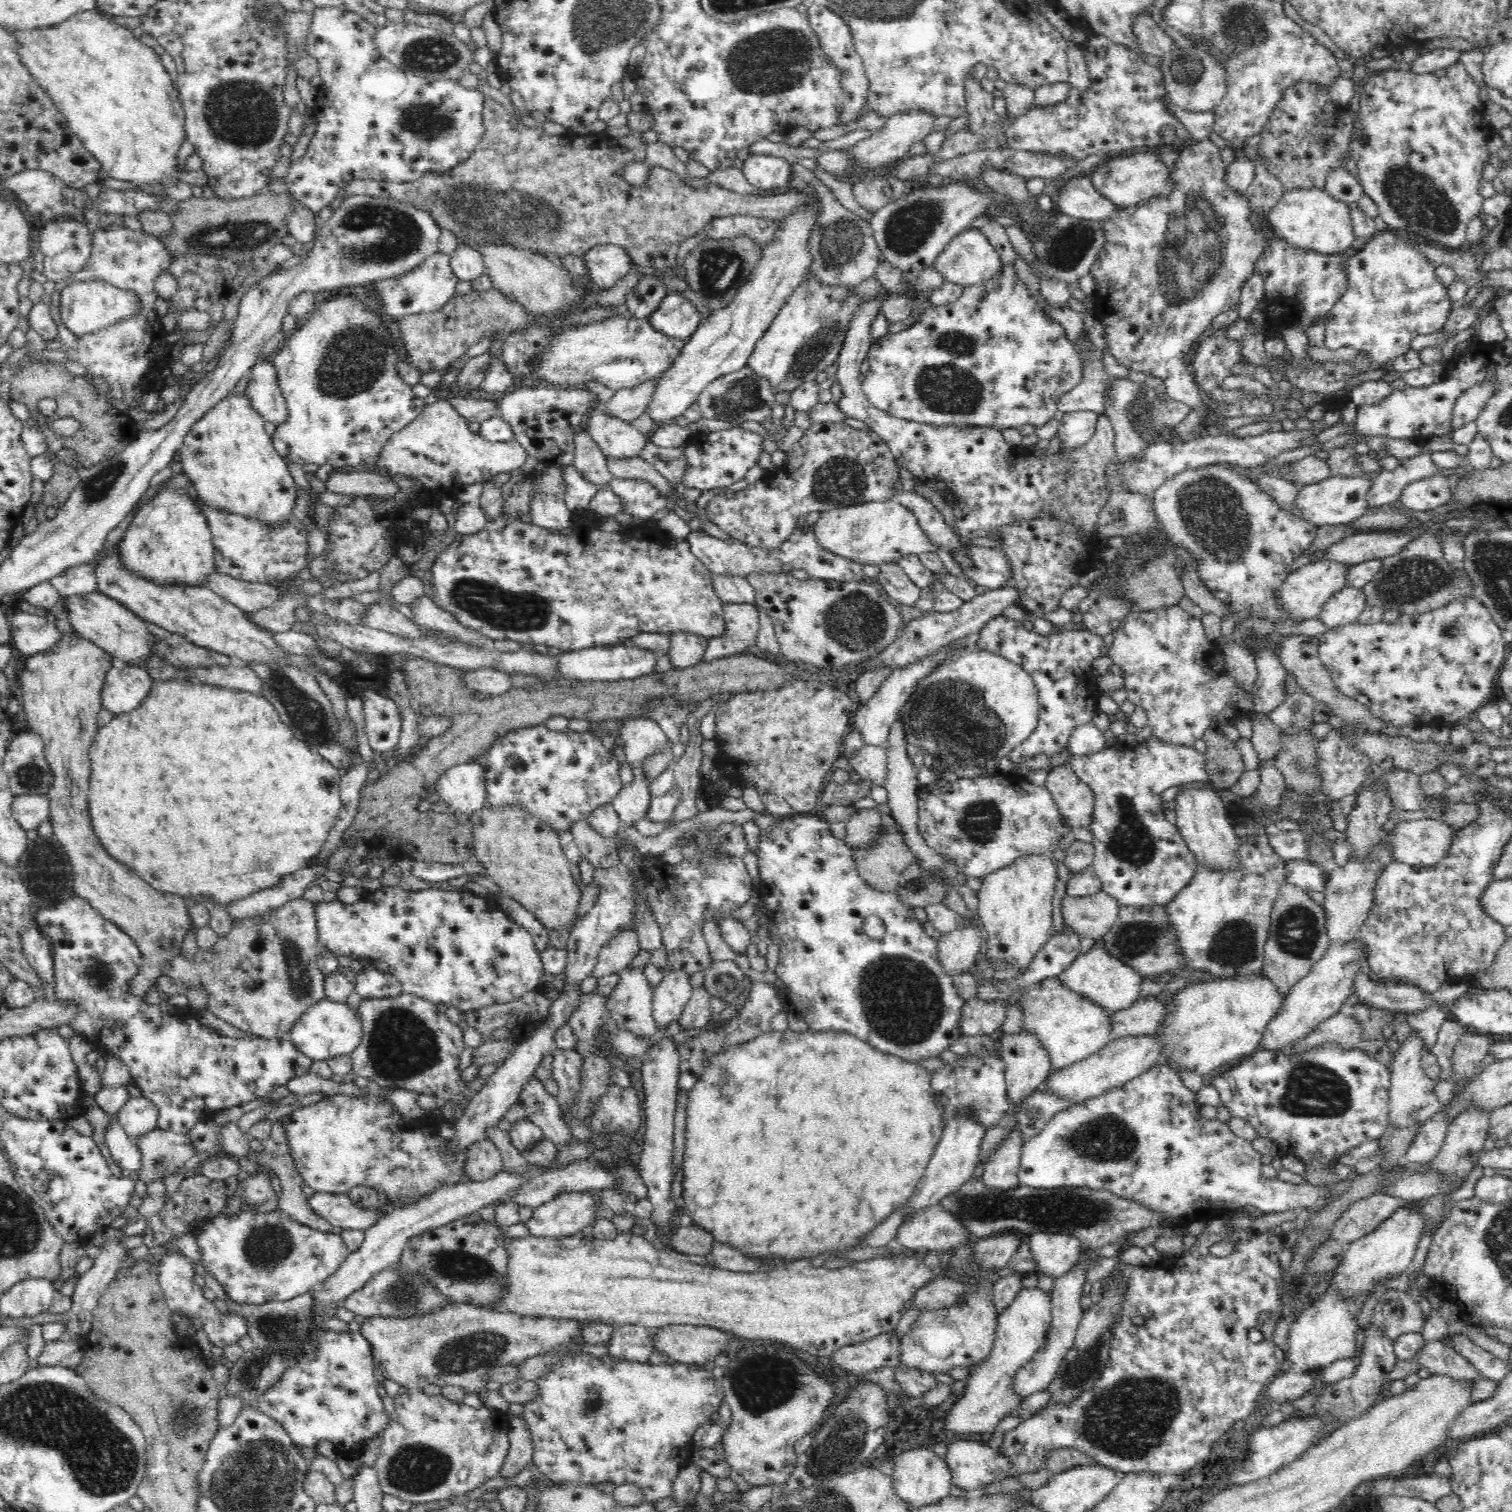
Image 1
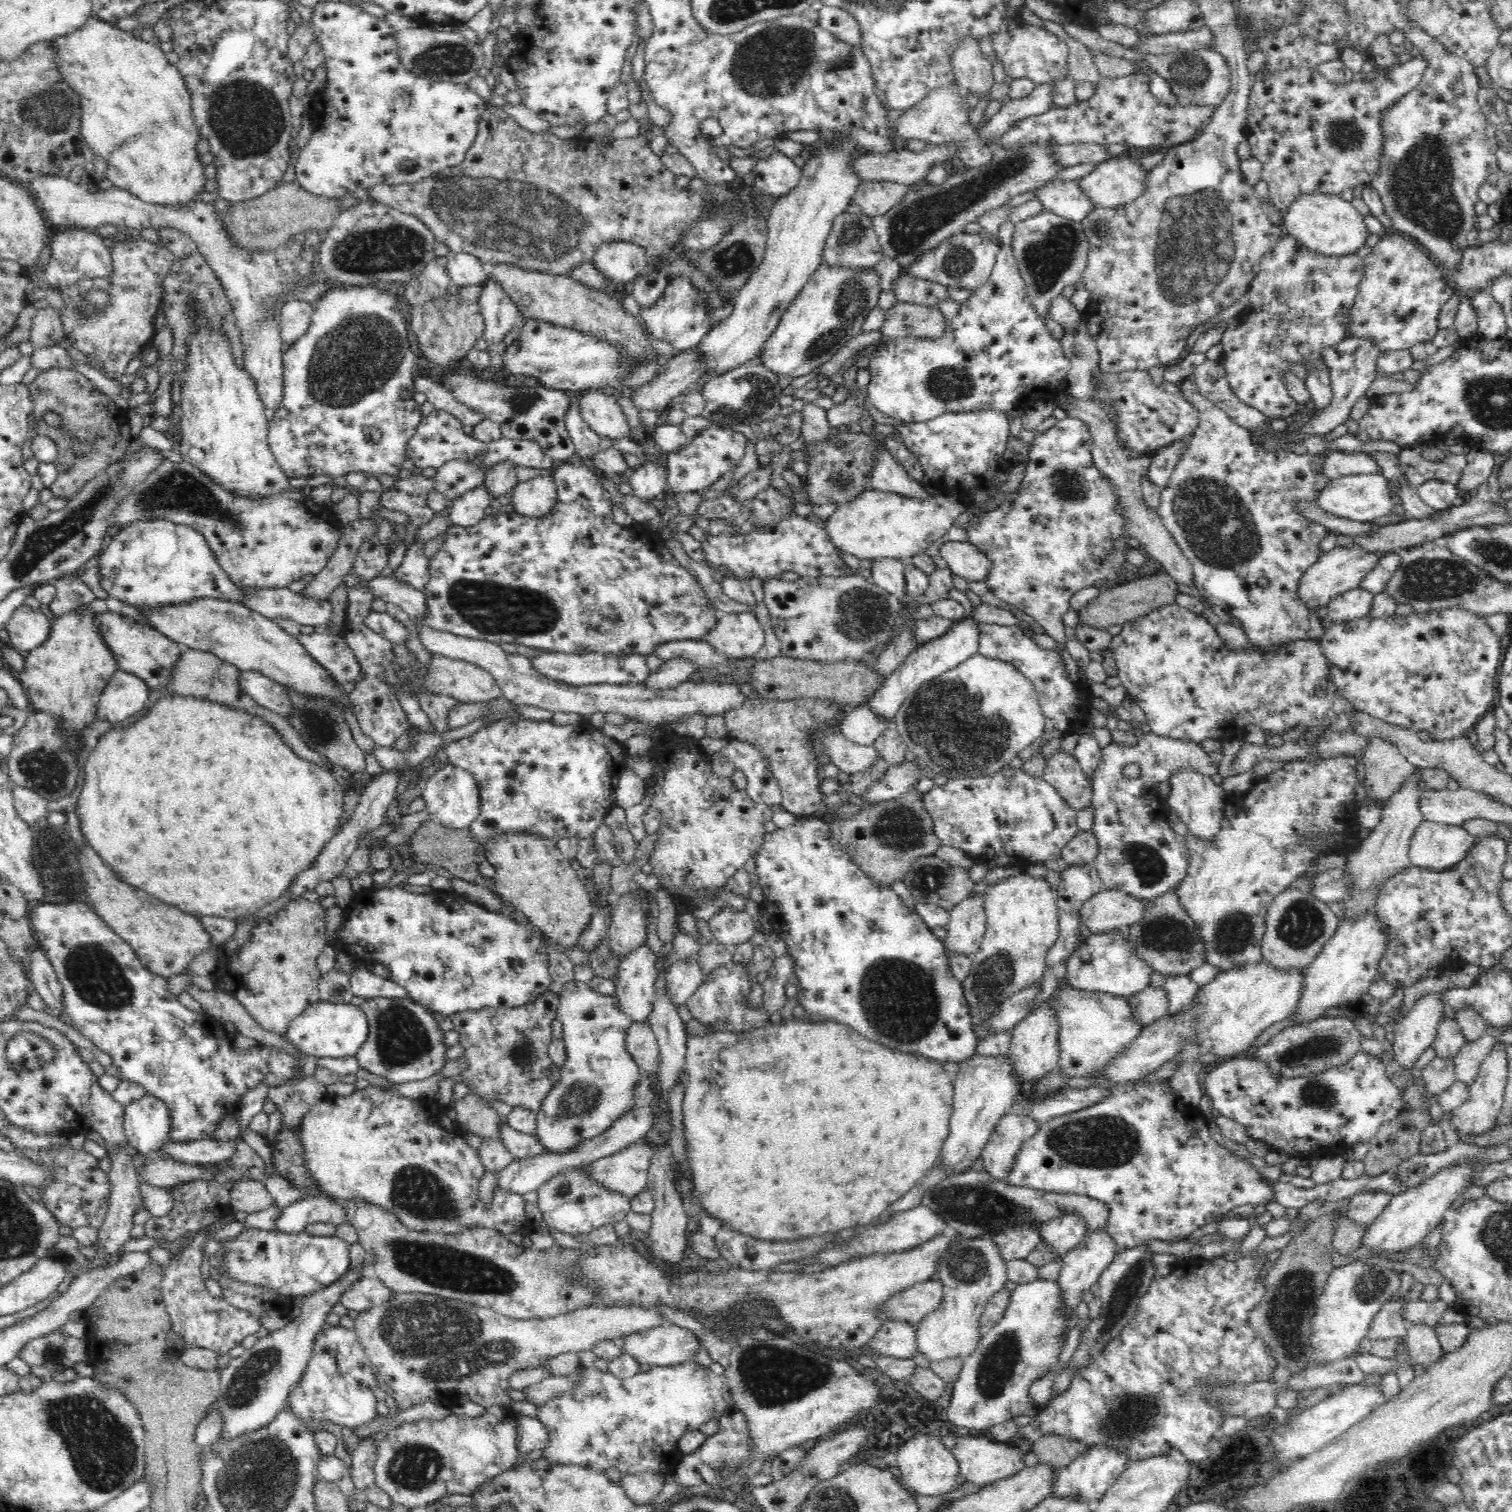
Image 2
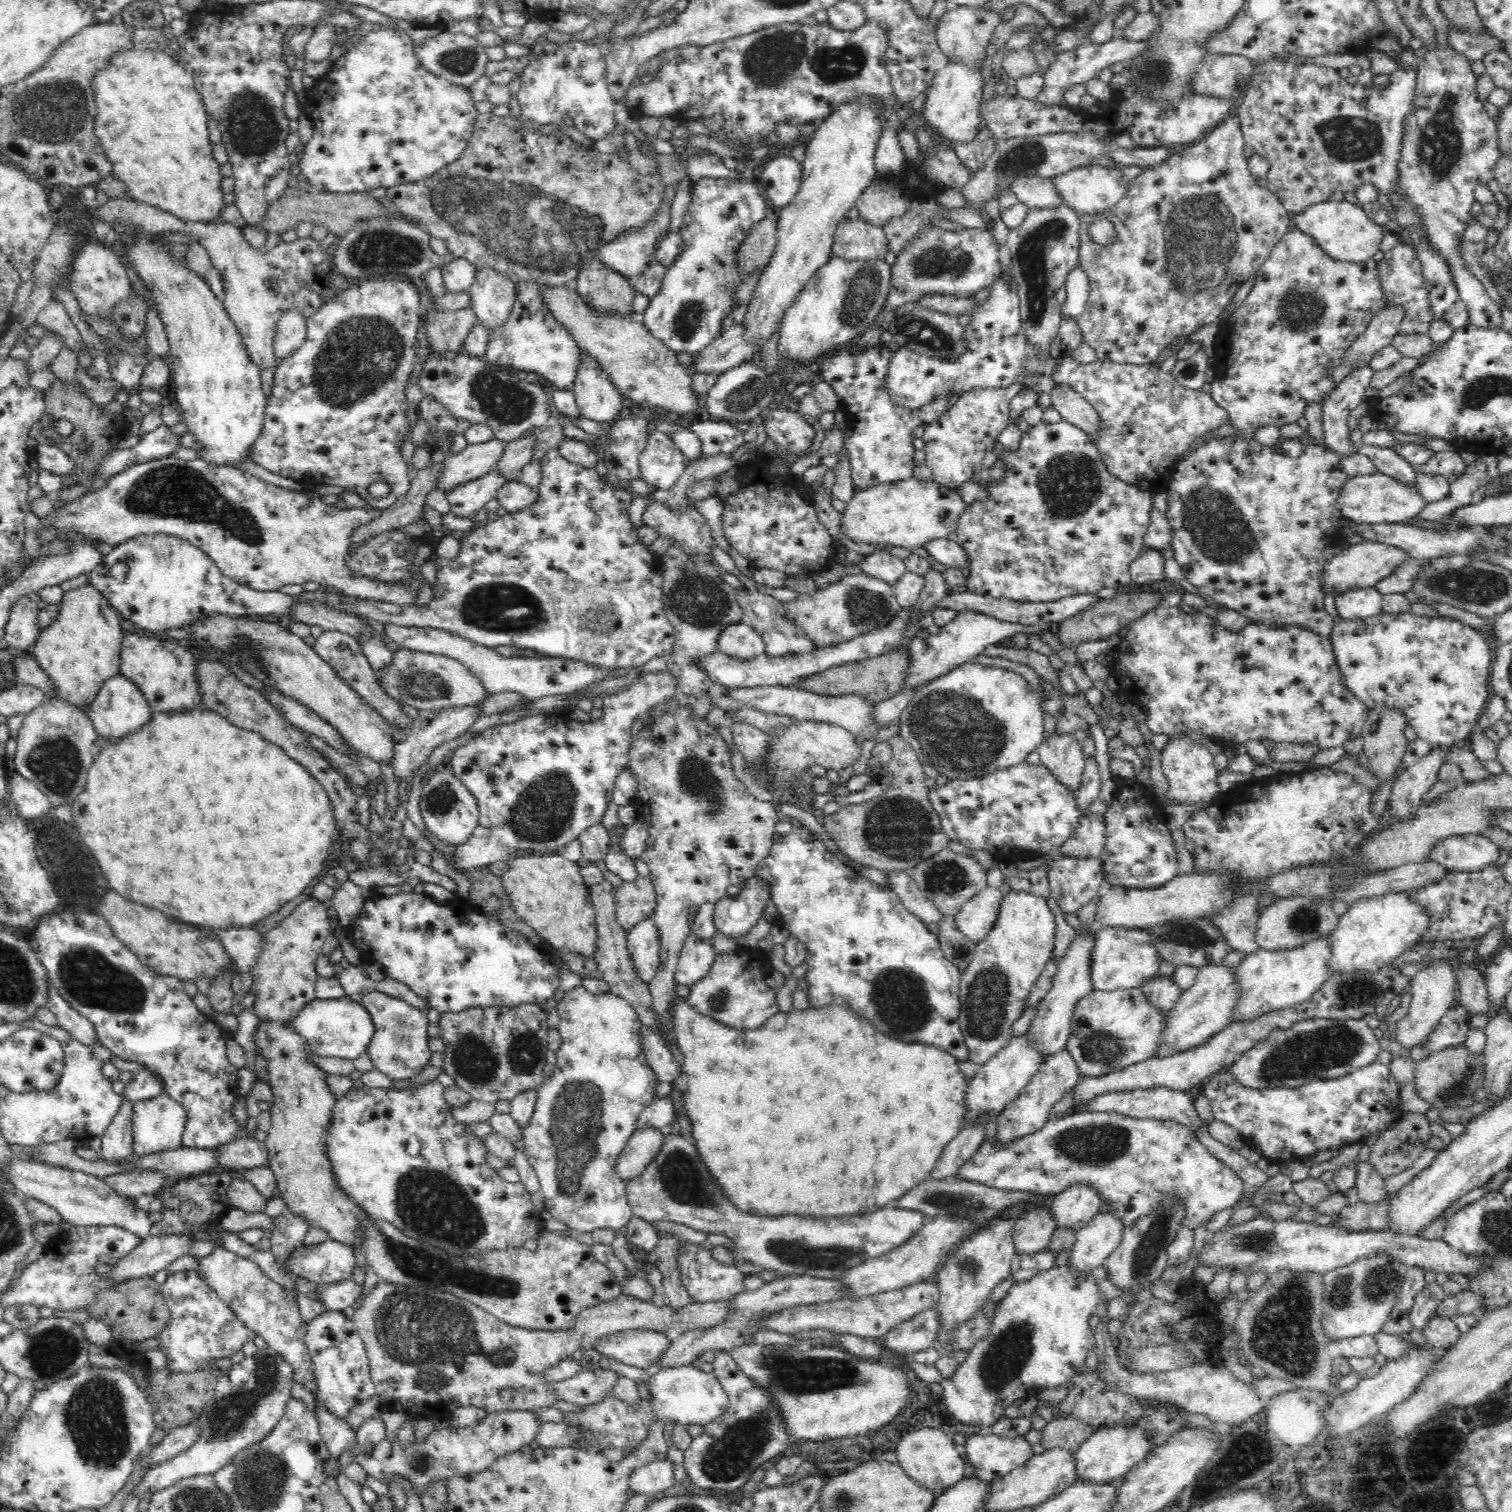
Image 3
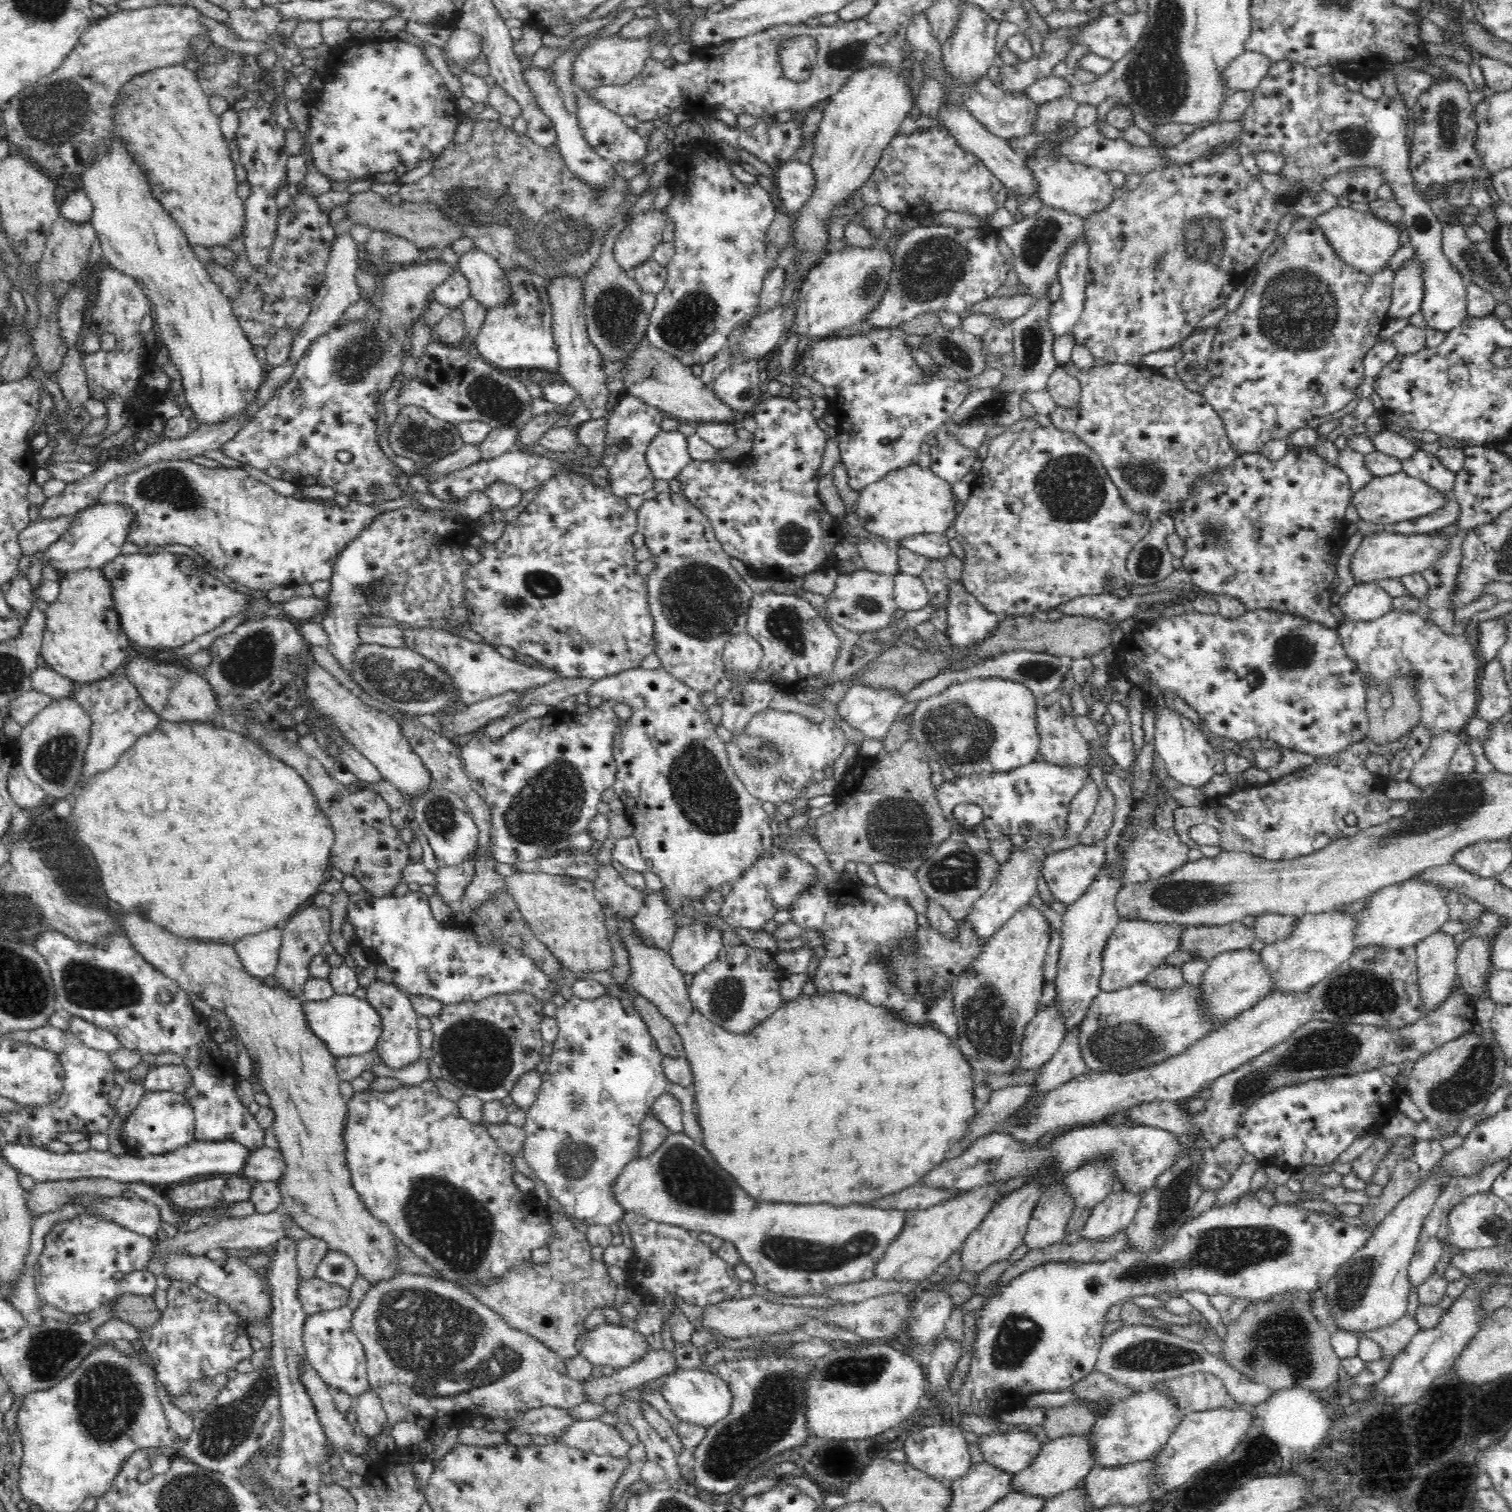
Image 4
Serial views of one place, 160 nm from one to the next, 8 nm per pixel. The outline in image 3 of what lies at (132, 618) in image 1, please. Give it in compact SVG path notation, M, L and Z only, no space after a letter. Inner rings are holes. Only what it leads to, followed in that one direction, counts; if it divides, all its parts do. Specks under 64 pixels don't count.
M122 629L121 647L119 648L119 672L140 688L152 712L181 711L202 706L197 696L197 676L191 651L183 645L160 640L156 634L134 634Z

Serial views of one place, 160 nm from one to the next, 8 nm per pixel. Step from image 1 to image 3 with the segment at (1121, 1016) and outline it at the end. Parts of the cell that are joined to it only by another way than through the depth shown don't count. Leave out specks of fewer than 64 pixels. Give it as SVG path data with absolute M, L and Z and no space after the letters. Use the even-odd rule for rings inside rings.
M1154 976L1139 988L1146 997L1150 1007L1154 1007L1161 1014L1166 1014L1176 1006L1176 1001L1182 994L1171 978Z

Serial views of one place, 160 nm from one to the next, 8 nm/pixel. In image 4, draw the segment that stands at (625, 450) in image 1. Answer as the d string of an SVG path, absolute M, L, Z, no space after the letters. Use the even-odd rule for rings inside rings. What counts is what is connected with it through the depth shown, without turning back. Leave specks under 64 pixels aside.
M561 277L547 284L548 297L553 311L554 339L560 353L560 374L580 396L581 404L592 419L607 416L615 397L610 395L608 374L604 369L604 358L600 349L590 340L587 333L587 319L584 313L582 283L578 279Z

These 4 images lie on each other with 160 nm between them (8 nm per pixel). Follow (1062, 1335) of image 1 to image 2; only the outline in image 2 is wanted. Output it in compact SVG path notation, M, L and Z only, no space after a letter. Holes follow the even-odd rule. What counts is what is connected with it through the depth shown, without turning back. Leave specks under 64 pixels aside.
M1103 1231L1102 1233L1087 1232L1080 1245L1076 1246L1074 1251L1071 1251L1060 1260L1062 1271L1057 1278L1057 1282L1058 1287L1060 1287L1061 1314L1066 1321L1070 1321L1070 1316L1076 1312L1078 1304L1083 1301L1082 1294L1099 1282L1103 1271L1110 1266L1116 1254L1118 1254L1116 1243L1114 1243L1114 1239L1108 1235L1107 1231Z

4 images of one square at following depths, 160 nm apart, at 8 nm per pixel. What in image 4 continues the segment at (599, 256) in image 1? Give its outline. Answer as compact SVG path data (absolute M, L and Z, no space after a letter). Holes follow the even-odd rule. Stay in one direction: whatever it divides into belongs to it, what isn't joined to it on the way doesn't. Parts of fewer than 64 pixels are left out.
M652 206L634 217L620 232L612 248L614 261L624 271L632 273L653 256L656 246L664 242L663 230L667 222L668 213Z

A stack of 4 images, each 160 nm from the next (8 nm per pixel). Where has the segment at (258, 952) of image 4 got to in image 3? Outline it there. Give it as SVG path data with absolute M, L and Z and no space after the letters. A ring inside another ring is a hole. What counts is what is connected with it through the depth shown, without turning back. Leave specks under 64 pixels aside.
M252 926L216 929L214 933L228 956L234 959L237 972L248 972L257 957L263 933Z

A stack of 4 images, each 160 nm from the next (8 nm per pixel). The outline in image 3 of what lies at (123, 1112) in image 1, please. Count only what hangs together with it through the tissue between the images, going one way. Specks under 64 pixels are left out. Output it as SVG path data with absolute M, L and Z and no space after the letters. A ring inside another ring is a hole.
M163 1092L154 1098L133 1102L131 1114L131 1132L133 1133L133 1151L139 1155L154 1154L182 1147L183 1126L186 1122L185 1110L175 1100Z

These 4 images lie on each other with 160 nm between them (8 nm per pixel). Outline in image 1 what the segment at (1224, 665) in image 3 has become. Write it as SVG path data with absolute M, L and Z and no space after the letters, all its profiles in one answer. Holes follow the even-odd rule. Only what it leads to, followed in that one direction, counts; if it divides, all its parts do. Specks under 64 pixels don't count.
M1179 605L1154 610L1136 609L1120 620L1116 630L1111 631L1114 640L1107 655L1113 664L1123 670L1127 699L1145 710L1153 736L1166 745L1193 746L1197 740L1202 739L1212 722L1216 722L1219 710L1230 703L1237 708L1238 700L1252 699L1250 692L1237 690L1227 675L1216 642L1208 640L1204 635L1201 619L1188 614Z

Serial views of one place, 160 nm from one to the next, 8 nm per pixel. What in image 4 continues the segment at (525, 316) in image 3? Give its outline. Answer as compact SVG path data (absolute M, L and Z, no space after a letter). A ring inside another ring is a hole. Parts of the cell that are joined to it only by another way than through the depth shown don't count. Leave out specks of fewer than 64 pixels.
M526 269L506 273L506 276L511 283L511 298L506 302L506 305L487 312L484 327L478 334L478 338L469 345L470 349L485 361L500 368L523 368L526 371L532 368L542 368L546 372L560 373L560 353L558 353L558 343L554 339L553 311L548 297L546 281L544 278L526 271Z

